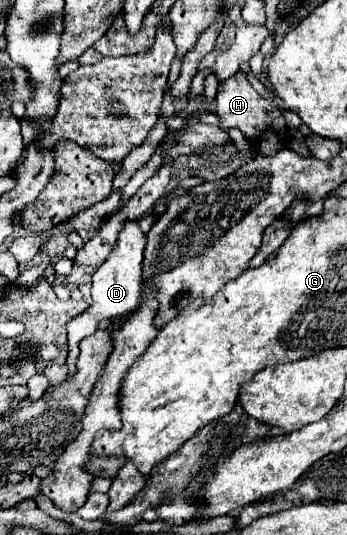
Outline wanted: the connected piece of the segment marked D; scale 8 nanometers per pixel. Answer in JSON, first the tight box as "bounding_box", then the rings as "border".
{"bounding_box":[67,220,145,376],"border":[[[127,220],[117,236],[117,242],[109,254],[109,258],[99,264],[95,268],[93,274],[93,288],[91,288],[91,296],[93,296],[93,304],[75,320],[71,320],[67,324],[67,338],[69,338],[69,354],[67,354],[67,366],[69,366],[69,376],[73,376],[77,372],[75,362],[79,356],[79,342],[85,336],[91,336],[97,330],[97,324],[101,320],[111,320],[111,318],[121,318],[131,314],[139,304],[139,292],[141,292],[141,262],[143,262],[143,250],[145,250],[145,234],[139,228],[137,220]]]}

